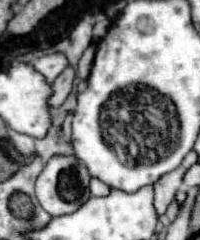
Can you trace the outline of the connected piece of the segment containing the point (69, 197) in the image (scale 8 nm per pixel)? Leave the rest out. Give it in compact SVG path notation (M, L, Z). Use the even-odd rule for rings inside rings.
M53 156L37 178L35 196L51 216L71 214L87 202L89 178L75 156Z

